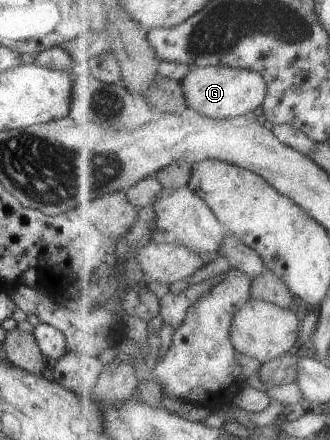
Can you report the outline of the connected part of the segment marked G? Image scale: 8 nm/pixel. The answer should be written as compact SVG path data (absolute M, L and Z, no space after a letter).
M225 65L196 67L182 83L190 111L215 119L251 116L257 108L264 107L269 95L268 81L261 72Z

